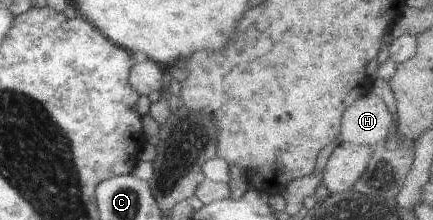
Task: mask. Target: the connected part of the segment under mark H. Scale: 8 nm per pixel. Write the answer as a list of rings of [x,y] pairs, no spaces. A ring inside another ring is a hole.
[[[368,92],[342,114],[337,142],[374,148],[388,138],[394,123],[392,106]]]

